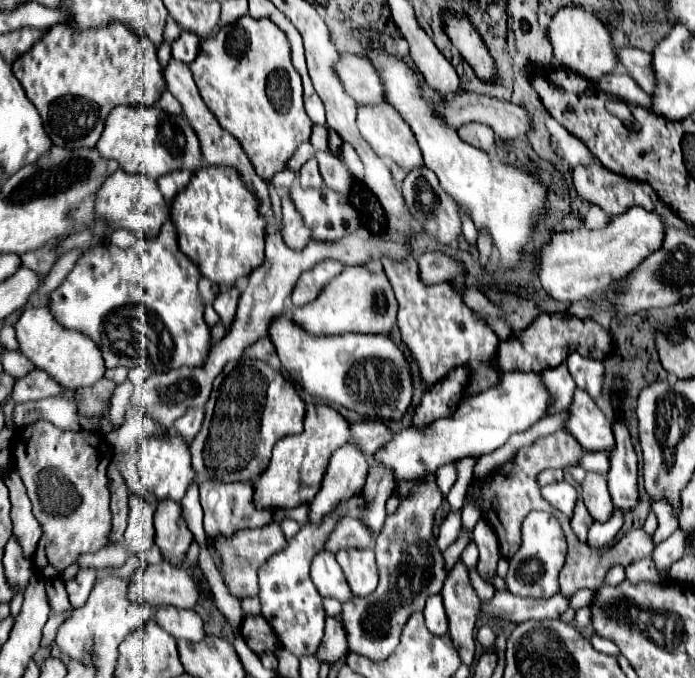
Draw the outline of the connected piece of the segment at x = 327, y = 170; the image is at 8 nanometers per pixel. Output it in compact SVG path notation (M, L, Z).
M317 151L315 159L319 163L321 177L329 189L333 189L337 193L349 193L351 191L353 175L349 173L349 169L341 161L337 161L331 153L323 153L323 151Z

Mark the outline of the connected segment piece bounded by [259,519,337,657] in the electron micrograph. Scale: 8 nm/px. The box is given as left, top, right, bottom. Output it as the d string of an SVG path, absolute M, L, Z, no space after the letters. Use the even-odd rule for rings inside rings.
M325 519L321 527L303 525L299 533L287 543L287 547L275 553L259 571L261 615L273 627L279 643L285 649L289 649L295 657L317 653L323 639L323 623L325 623L323 597L319 595L319 591L315 591L311 583L309 565L313 557L319 551L323 551L325 537L329 537L329 531L333 531L335 525L337 519Z

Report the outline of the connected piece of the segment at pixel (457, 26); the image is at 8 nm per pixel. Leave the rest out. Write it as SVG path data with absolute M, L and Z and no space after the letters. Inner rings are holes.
M455 13L445 17L445 31L451 39L451 43L459 49L459 53L471 63L479 79L493 81L495 79L495 65L485 49L481 37L477 31L473 31L471 23L467 17L457 17Z

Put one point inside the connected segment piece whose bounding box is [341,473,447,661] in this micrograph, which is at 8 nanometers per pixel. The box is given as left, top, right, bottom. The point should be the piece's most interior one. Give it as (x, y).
(411, 568)

